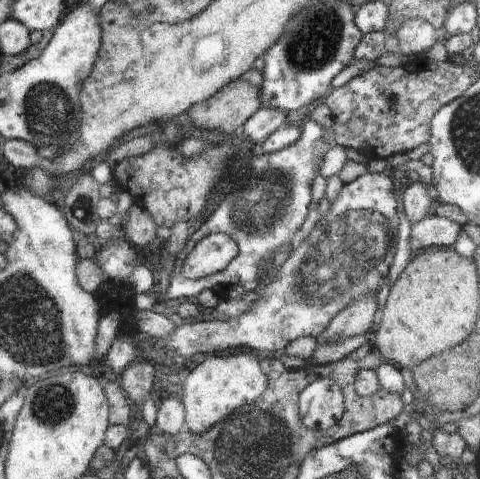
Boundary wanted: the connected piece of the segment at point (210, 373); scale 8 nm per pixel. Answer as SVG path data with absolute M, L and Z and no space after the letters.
M238 352L232 356L206 358L193 370L184 372L181 383L179 398L185 408L185 429L200 436L243 404L256 402L264 394L268 379L256 357L248 352Z

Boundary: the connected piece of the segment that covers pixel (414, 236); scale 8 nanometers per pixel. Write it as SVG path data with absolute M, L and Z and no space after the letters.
M438 215L425 216L418 224L411 226L410 248L420 250L420 248L430 248L444 246L451 248L462 232L456 222Z

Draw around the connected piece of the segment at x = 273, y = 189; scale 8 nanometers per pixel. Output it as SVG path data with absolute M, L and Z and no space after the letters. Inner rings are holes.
M310 119L304 126L301 126L301 134L298 136L298 140L294 141L294 144L290 144L290 146L278 150L278 152L272 152L270 154L260 153L258 158L252 160L252 172L250 172L250 176L248 176L246 188L242 190L238 189L238 192L234 192L234 196L222 200L213 214L200 225L198 230L191 230L184 248L175 256L171 279L169 280L169 285L166 290L163 292L164 297L160 298L160 296L156 296L155 290L148 293L135 293L134 308L138 311L150 312L158 308L161 309L163 303L168 300L176 298L196 298L204 290L211 290L222 299L226 299L227 297L240 298L246 294L246 292L254 290L261 282L266 282L269 275L260 264L262 264L264 260L275 260L275 257L281 260L292 252L294 245L300 237L300 227L311 206L313 180L319 175L322 160L329 148L330 144L328 144L324 128ZM212 232L227 232L236 241L238 245L236 258L233 258L232 262L230 262L224 270L216 274L194 280L186 278L182 274L182 264L184 264L186 256L192 252L197 242L200 242L200 240Z

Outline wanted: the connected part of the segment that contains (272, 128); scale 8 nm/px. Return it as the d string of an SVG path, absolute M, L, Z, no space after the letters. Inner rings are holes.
M258 108L254 114L243 124L243 133L247 140L260 146L272 132L276 132L280 126L287 124L287 113L272 108Z

